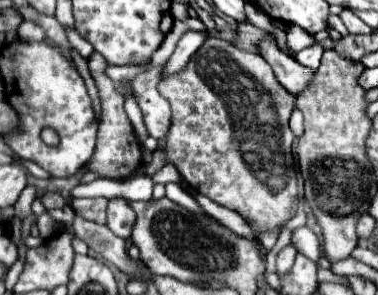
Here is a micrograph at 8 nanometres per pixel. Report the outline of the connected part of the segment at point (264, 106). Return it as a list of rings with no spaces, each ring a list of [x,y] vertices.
[[[208,37],[182,71],[164,77],[158,83],[158,91],[164,99],[168,99],[172,119],[170,131],[158,141],[152,161],[144,167],[146,175],[154,175],[162,165],[172,163],[192,189],[242,215],[254,231],[280,229],[294,217],[298,189],[292,155],[294,133],[288,127],[294,97],[284,91],[272,67],[260,53],[248,53],[228,41]]]

